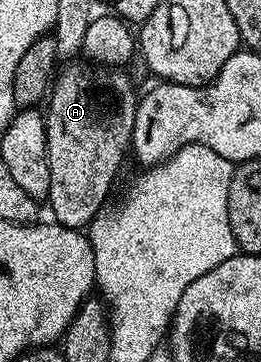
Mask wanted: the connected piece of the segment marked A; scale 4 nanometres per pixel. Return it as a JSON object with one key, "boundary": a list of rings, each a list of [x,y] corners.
{"boundary":[[[75,60],[58,71],[53,85],[49,91],[49,97],[45,102],[45,117],[47,119],[47,159],[49,160],[49,196],[45,199],[46,205],[51,205],[51,214],[56,223],[67,226],[70,230],[83,230],[90,227],[91,222],[104,209],[103,201],[111,194],[111,185],[115,182],[115,177],[119,174],[119,169],[123,166],[123,161],[129,158],[131,150],[131,137],[133,136],[133,120],[137,116],[140,95],[135,94],[135,86],[131,83],[131,78],[123,68],[112,68],[102,64],[92,64],[87,60]]]}

